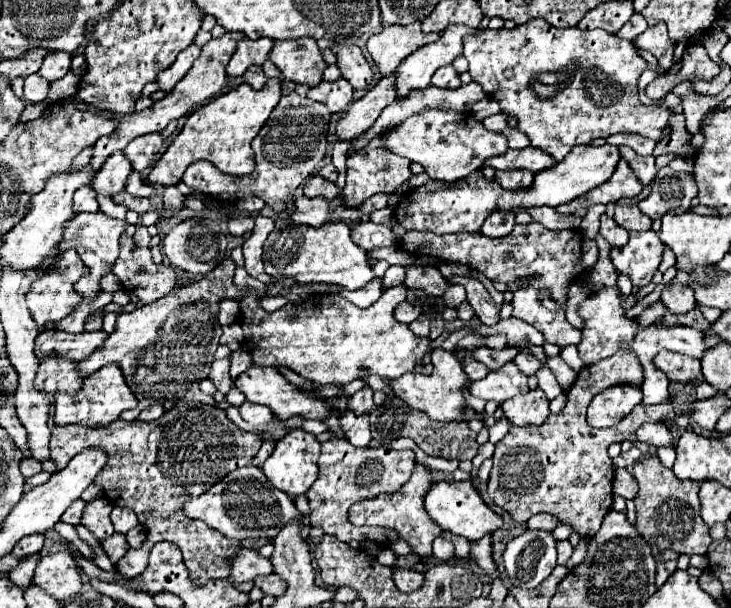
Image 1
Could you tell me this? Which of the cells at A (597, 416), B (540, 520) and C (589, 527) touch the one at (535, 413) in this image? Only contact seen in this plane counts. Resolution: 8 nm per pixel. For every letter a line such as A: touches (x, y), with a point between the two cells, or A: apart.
A: apart
B: apart
C: touches (531, 427)

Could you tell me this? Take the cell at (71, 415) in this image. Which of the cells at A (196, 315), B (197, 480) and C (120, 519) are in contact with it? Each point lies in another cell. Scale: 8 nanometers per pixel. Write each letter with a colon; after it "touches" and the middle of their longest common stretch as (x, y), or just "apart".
A: touches (123, 377)
B: touches (87, 427)
C: apart

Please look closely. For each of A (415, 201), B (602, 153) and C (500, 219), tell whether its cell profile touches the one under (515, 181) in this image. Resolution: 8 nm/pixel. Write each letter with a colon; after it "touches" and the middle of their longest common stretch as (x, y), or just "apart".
A: touches (500, 184)
B: touches (522, 189)
C: apart

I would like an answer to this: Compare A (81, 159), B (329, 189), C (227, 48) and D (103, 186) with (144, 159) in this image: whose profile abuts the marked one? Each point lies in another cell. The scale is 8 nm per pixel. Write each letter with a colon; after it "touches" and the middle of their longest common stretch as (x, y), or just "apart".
A: apart
B: apart
C: touches (140, 136)
D: touches (128, 159)

